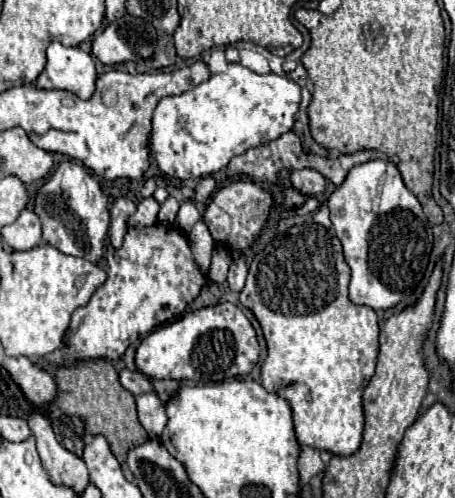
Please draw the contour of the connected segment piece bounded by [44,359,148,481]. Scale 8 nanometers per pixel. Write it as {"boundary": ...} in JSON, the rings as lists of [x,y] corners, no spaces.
{"boundary":[[[86,359],[78,361],[74,367],[58,365],[56,385],[58,393],[44,411],[44,415],[52,423],[54,433],[58,437],[84,437],[88,433],[104,435],[114,457],[122,465],[124,477],[130,481],[130,471],[126,467],[126,451],[136,443],[144,443],[148,435],[138,423],[134,395],[118,383],[118,373],[112,363],[108,363],[106,359]]]}

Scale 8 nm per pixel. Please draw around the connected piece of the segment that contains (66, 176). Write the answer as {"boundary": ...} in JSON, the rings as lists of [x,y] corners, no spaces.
{"boundary":[[[62,161],[52,177],[38,189],[34,199],[34,213],[40,217],[42,223],[42,239],[52,247],[60,249],[66,255],[84,257],[92,263],[98,263],[104,253],[104,243],[110,229],[110,213],[108,213],[108,197],[100,189],[100,183],[86,171],[86,167],[78,161]]]}

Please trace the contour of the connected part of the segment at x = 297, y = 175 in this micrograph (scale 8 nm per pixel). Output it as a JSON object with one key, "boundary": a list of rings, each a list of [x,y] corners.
{"boundary":[[[300,169],[300,171],[290,171],[288,173],[290,185],[298,189],[302,195],[318,195],[326,187],[326,179],[314,171],[314,169]]]}

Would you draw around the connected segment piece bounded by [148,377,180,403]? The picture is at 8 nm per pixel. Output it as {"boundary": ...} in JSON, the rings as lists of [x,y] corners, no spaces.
{"boundary":[[[148,377],[150,379],[150,383],[152,383],[152,387],[154,387],[154,393],[166,403],[176,391],[178,391],[178,387],[180,387],[180,383],[178,381],[172,381],[172,379],[152,379],[152,377]]]}

